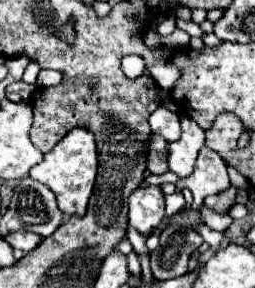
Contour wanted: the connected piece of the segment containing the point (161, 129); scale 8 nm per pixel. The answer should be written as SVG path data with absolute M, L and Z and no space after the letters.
M165 99L159 105L159 109L151 113L149 125L155 135L161 135L165 141L175 141L181 135L179 133L181 125L179 125L179 115L169 109L169 103L171 103L171 99Z

